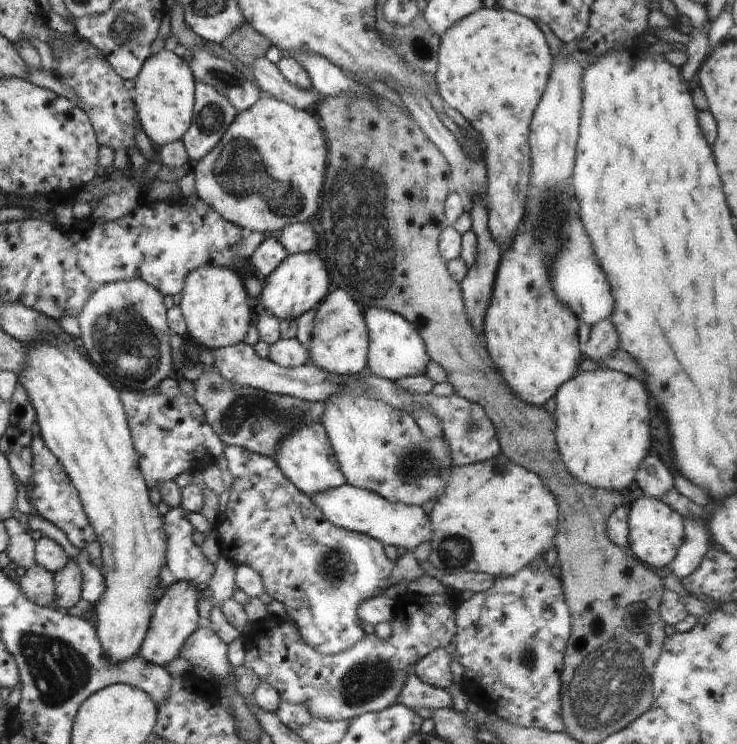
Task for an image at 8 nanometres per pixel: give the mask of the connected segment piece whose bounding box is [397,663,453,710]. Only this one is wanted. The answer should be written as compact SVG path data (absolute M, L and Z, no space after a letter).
M415 663L407 672L405 685L399 692L397 702L414 708L450 709L452 697L449 691L422 682L414 670Z

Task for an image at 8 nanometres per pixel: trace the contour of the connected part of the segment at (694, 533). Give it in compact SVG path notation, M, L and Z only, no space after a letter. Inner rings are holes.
M684 517L685 528L684 540L679 548L679 554L672 560L670 568L672 573L683 579L692 574L704 558L706 551L710 548L707 520L700 517Z

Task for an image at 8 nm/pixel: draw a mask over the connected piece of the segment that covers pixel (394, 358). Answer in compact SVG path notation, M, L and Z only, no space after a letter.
M368 307L363 309L363 317L369 334L369 349L367 354L367 366L371 370L371 374L391 380L394 382L405 376L416 376L417 374L425 374L426 365L431 360L427 355L424 341L417 330L403 316L395 312L384 310L378 307Z

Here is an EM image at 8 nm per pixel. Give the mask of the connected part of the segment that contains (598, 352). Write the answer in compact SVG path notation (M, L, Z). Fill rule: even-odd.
M608 318L599 320L591 326L591 331L584 347L581 347L586 358L590 360L607 357L618 348L618 334L612 326L610 330L610 320Z

